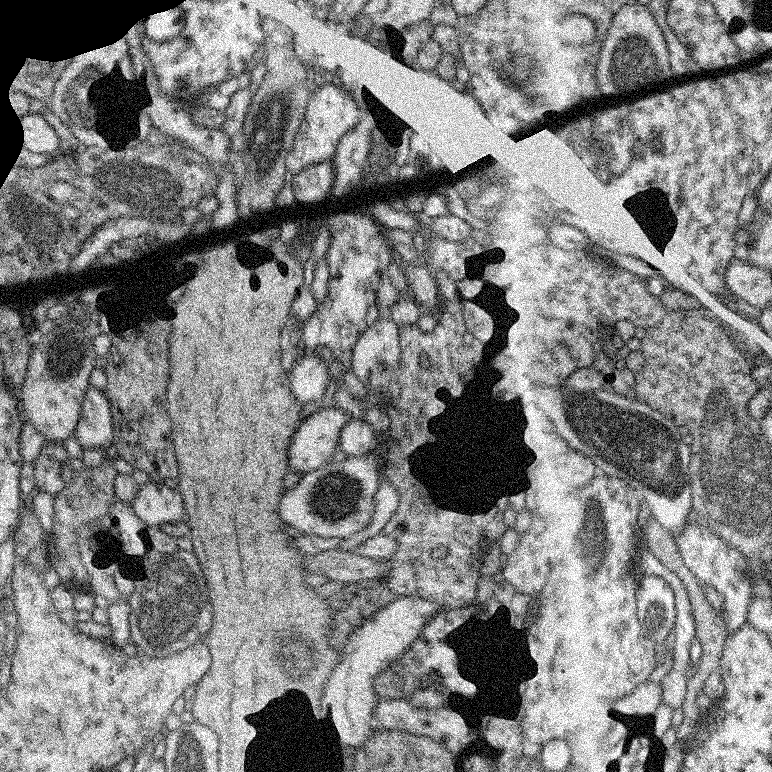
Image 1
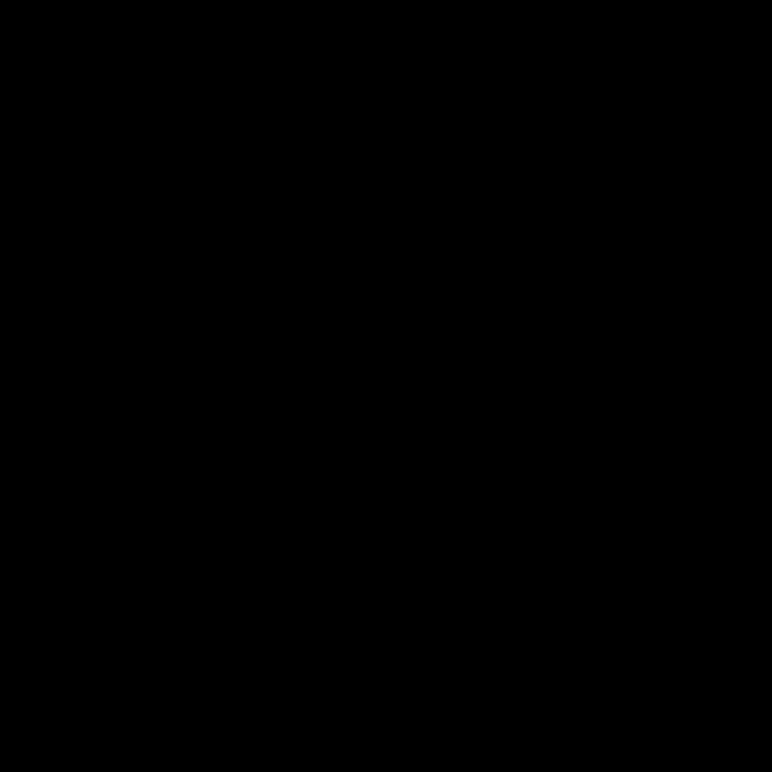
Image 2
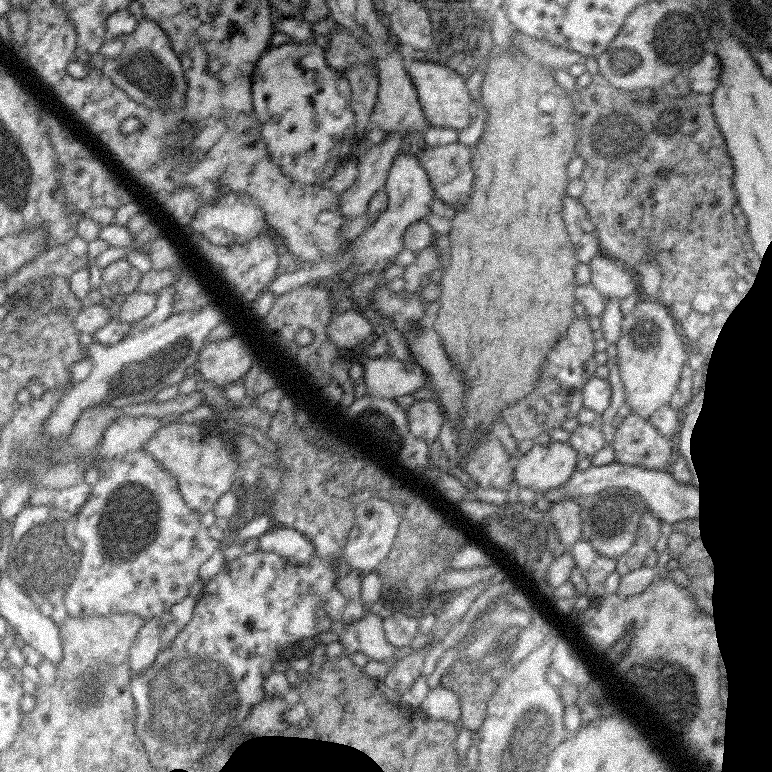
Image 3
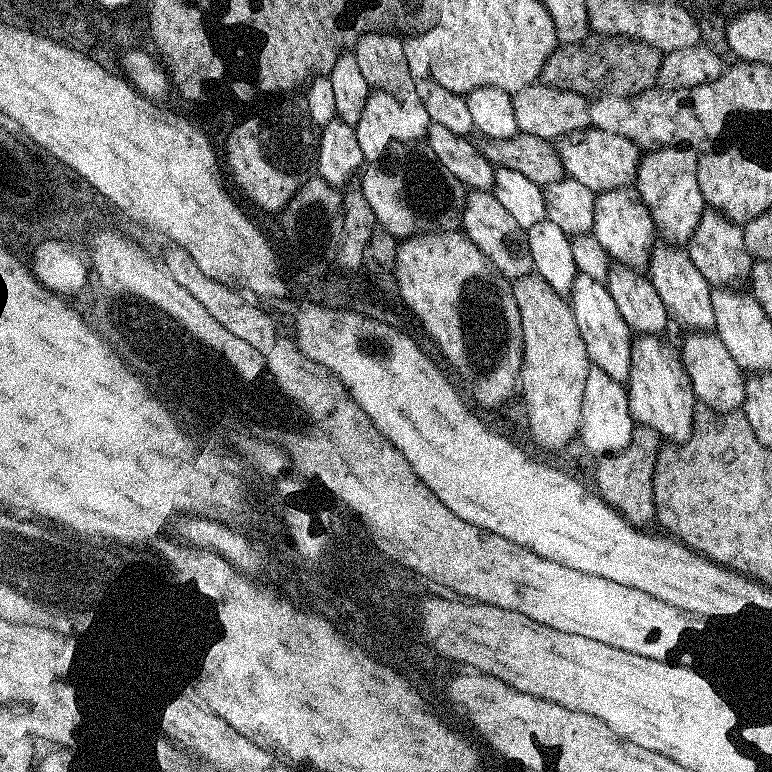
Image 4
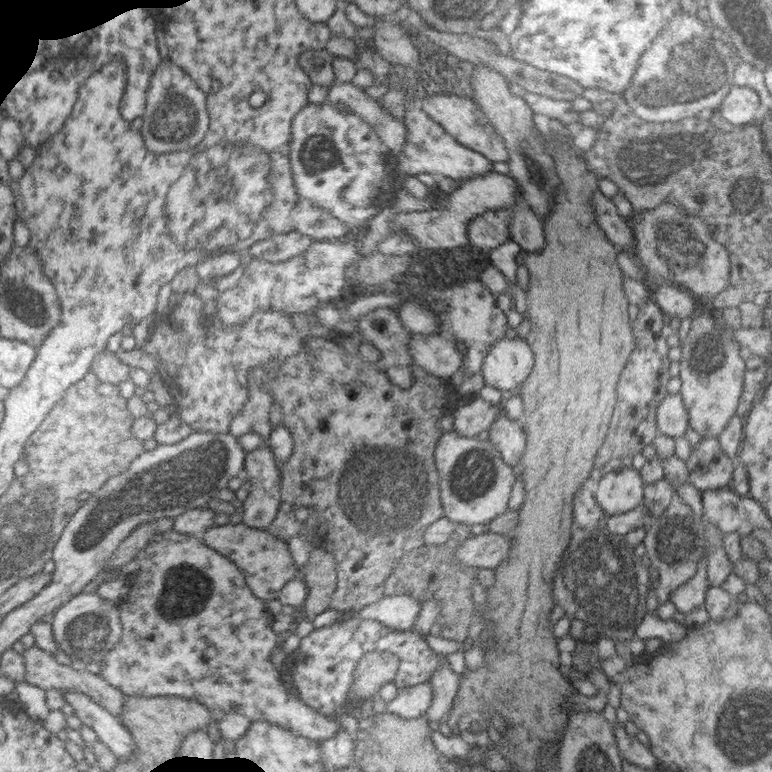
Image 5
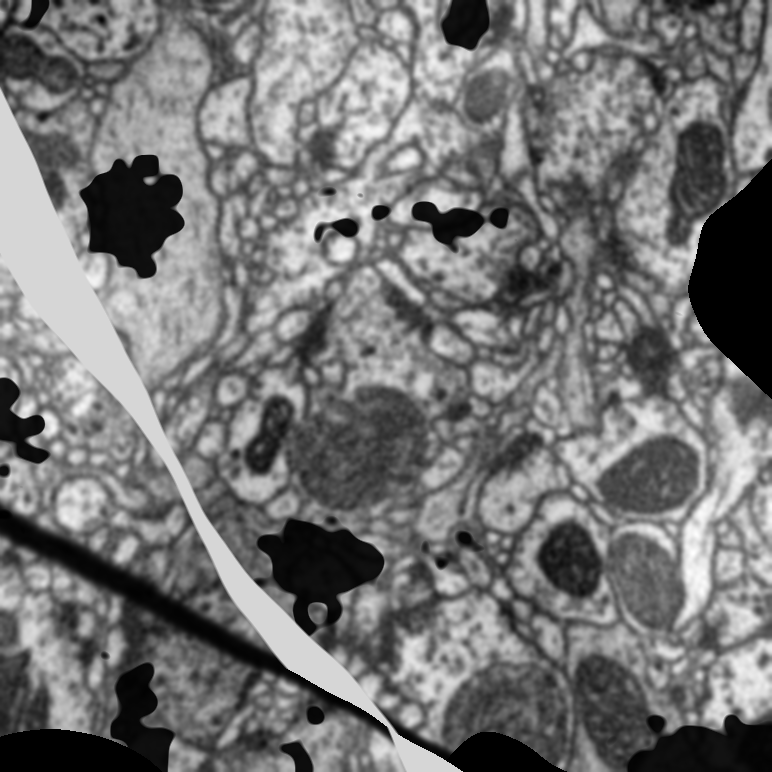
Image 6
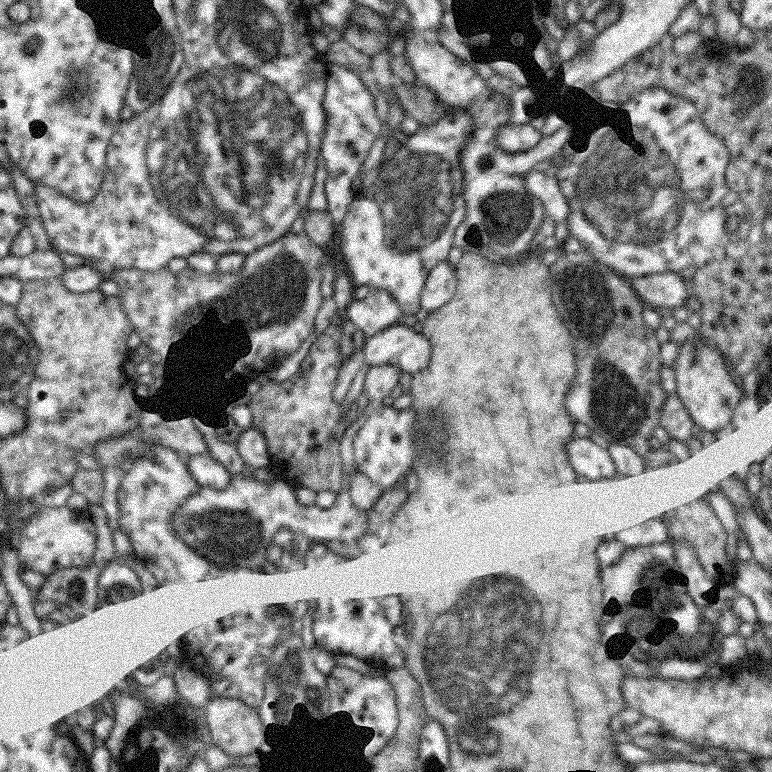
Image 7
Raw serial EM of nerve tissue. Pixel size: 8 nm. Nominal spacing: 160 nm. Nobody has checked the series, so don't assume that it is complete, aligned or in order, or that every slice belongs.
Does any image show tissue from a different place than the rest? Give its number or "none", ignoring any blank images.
4

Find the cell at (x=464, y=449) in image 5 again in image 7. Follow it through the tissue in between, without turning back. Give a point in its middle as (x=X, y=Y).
(x=383, y=444)

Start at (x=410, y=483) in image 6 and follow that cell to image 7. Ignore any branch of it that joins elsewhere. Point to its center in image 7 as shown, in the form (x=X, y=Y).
(x=298, y=416)

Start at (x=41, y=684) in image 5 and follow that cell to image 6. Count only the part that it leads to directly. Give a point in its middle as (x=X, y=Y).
(x=730, y=565)

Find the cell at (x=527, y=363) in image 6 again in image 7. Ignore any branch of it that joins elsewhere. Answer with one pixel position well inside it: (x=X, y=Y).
(x=235, y=527)

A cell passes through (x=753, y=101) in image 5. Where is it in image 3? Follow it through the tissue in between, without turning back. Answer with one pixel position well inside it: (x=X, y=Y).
(x=703, y=77)

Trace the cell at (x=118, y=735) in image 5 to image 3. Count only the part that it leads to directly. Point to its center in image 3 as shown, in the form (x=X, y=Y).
(x=40, y=632)

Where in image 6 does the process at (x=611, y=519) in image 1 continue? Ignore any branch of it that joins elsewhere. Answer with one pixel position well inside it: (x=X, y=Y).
(x=562, y=563)

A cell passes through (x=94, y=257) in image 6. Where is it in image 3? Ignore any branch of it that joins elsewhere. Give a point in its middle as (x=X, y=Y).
(x=611, y=281)

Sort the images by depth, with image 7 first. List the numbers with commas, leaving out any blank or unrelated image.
7, 1, 5, 3, 6

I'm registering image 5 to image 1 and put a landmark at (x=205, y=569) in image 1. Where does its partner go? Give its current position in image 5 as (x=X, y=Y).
(x=572, y=559)

